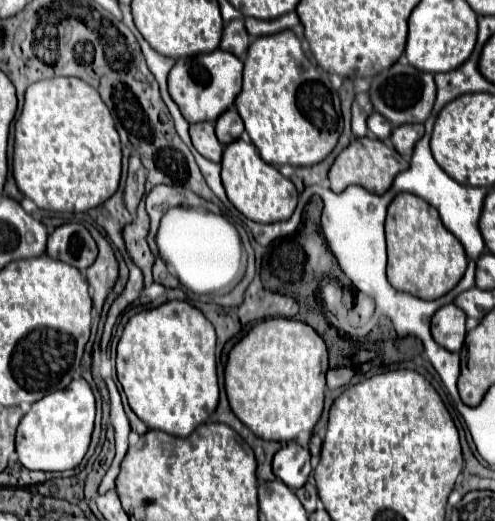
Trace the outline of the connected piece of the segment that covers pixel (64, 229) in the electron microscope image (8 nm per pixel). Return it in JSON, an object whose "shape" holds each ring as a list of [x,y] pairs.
{"shape":[[[67,223],[57,227],[47,241],[47,255],[55,261],[63,261],[77,269],[87,269],[97,257],[97,243],[91,233],[79,223]]]}

